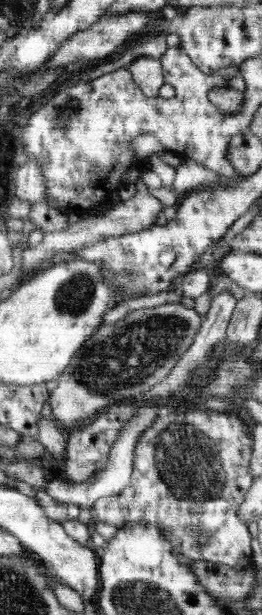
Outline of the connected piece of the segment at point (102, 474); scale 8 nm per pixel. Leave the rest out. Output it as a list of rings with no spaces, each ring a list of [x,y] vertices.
[[[157,403],[139,405],[135,417],[129,419],[121,427],[122,431],[120,432],[119,438],[111,445],[107,465],[101,471],[92,475],[87,481],[77,483],[67,482],[67,480],[63,480],[63,477],[57,476],[51,479],[51,481],[48,481],[46,486],[47,495],[53,497],[57,503],[63,503],[65,505],[73,503],[73,505],[77,505],[81,509],[91,509],[91,507],[94,507],[94,501],[96,499],[109,498],[123,491],[131,483],[134,462],[133,456],[139,437],[143,437],[143,433],[147,433],[148,427],[158,418],[159,414],[163,413],[161,413],[161,407]]]

